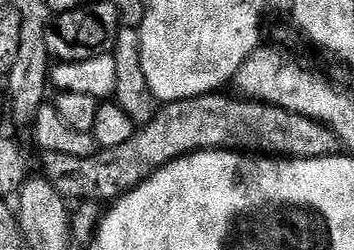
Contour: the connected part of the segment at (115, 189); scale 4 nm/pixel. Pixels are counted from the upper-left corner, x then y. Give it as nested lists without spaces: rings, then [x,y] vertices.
[[[225,94],[164,104],[150,123],[134,130],[131,141],[115,149],[98,149],[91,157],[46,154],[41,163],[43,178],[67,201],[109,205],[150,179],[154,171],[194,151],[224,149],[283,159],[322,159],[338,154],[337,138],[322,123],[270,103]]]

